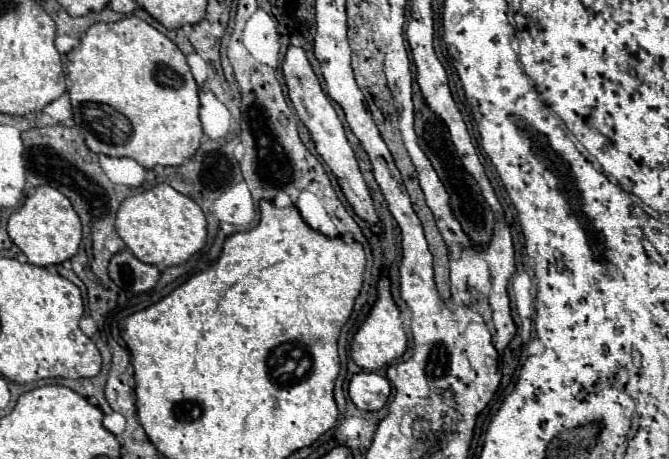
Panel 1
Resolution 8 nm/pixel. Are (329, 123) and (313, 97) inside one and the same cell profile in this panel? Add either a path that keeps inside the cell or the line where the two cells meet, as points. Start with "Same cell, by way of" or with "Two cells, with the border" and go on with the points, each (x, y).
Same cell, by way of (319, 111)

